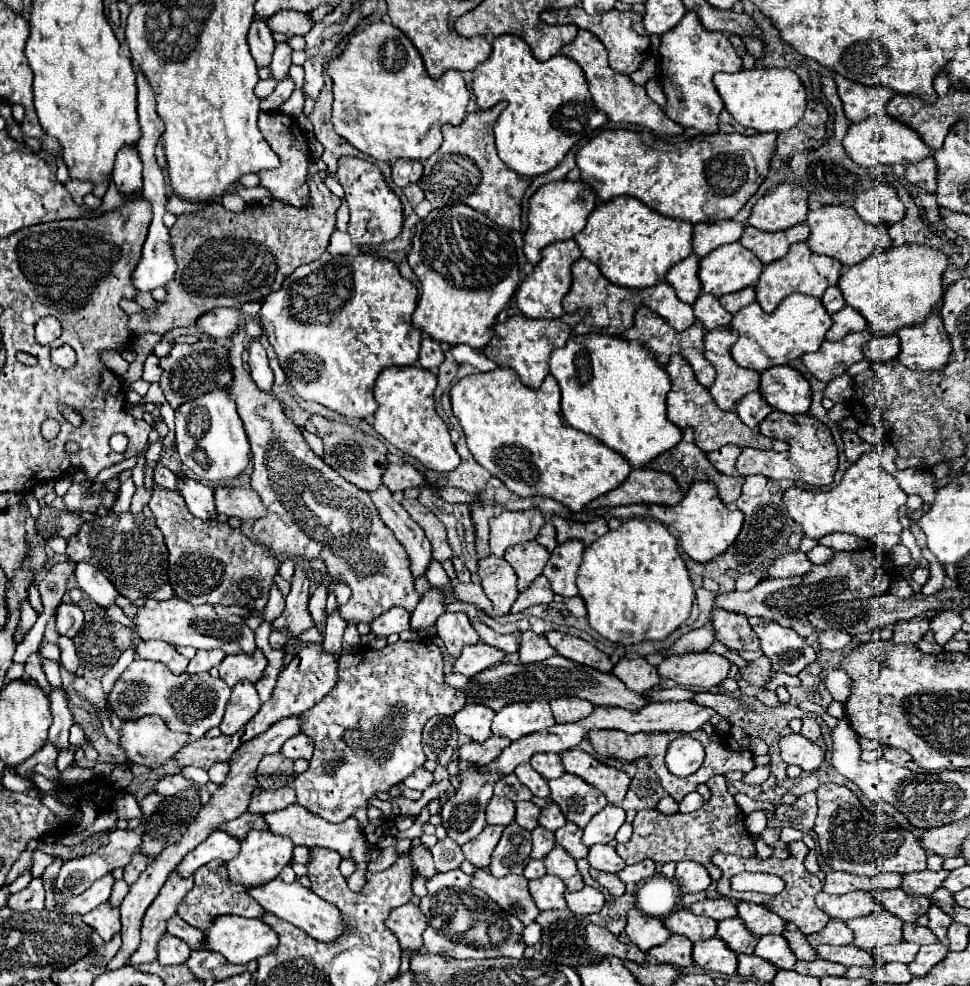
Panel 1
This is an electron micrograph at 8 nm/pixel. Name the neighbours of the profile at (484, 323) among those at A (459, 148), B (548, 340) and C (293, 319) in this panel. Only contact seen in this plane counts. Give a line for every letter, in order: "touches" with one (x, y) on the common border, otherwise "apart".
A: touches (474, 210)
B: touches (491, 336)
C: touches (413, 312)

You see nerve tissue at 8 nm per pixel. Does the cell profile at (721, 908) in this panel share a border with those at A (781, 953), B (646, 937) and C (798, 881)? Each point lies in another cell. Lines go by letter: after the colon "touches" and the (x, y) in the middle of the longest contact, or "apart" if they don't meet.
A: apart
B: apart
C: touches (727, 898)

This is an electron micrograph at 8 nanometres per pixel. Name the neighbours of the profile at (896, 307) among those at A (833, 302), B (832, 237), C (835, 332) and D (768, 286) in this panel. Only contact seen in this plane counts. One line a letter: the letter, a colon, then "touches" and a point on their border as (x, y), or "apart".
A: touches (841, 294)
B: touches (868, 255)
C: touches (859, 313)
D: touches (839, 276)

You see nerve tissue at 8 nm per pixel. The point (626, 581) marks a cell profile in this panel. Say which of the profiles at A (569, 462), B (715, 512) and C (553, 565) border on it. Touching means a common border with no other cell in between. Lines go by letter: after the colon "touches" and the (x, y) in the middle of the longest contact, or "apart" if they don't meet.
A: apart
B: touches (669, 529)
C: touches (577, 571)

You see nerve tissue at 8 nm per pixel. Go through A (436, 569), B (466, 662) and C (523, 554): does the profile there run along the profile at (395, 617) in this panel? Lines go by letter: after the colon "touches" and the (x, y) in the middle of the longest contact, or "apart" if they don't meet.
A: apart
B: apart
C: apart

